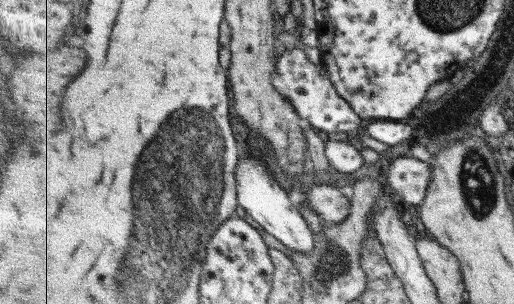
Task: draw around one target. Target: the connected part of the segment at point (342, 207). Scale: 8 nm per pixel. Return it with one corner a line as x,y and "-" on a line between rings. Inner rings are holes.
331,185
313,186
304,191
305,204
319,214
324,222
333,225
345,221
351,213
351,196
345,189

